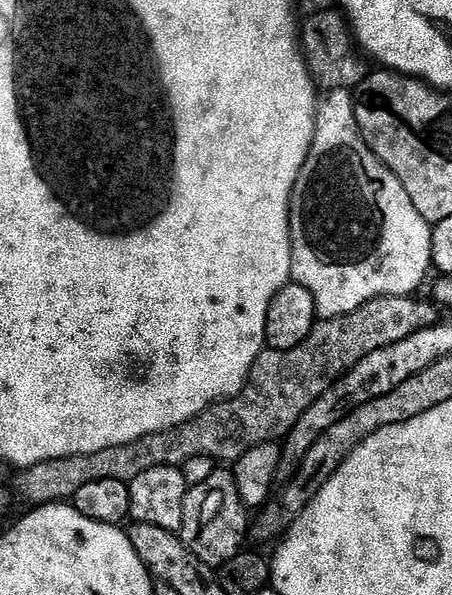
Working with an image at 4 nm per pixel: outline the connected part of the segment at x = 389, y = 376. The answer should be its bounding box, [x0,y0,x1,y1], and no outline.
[16,297,436,505]

